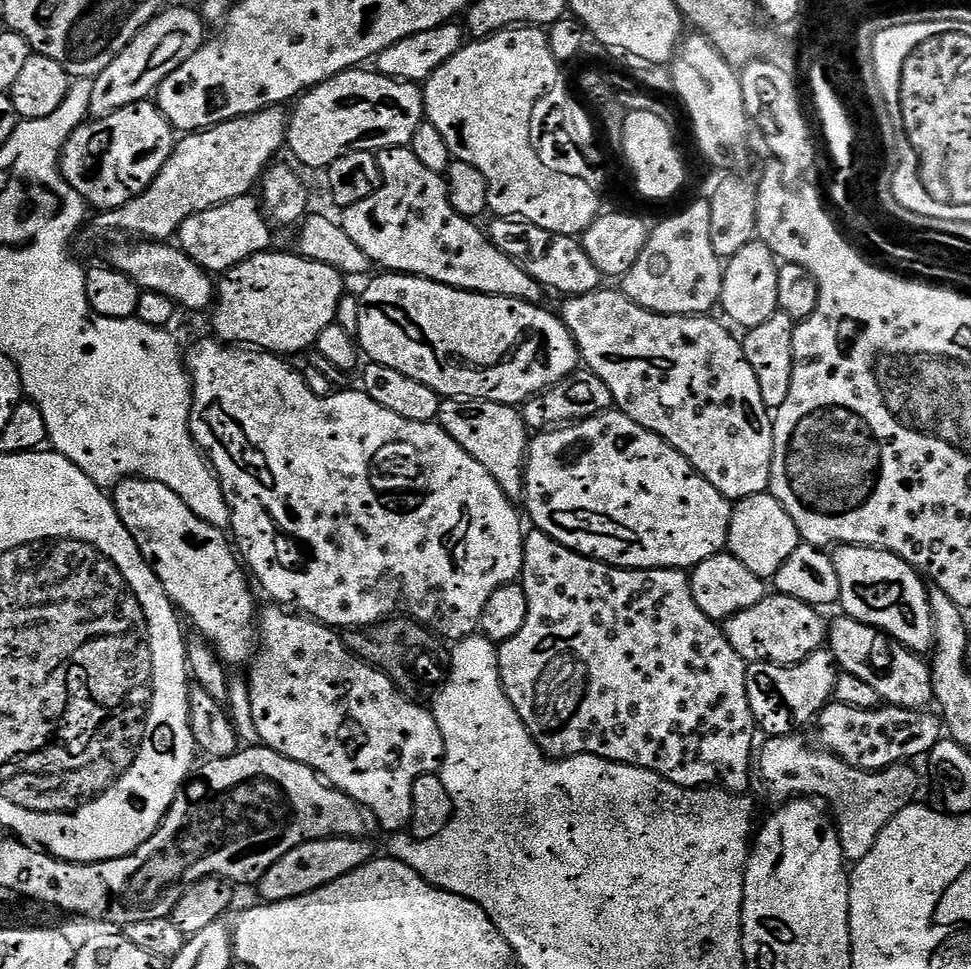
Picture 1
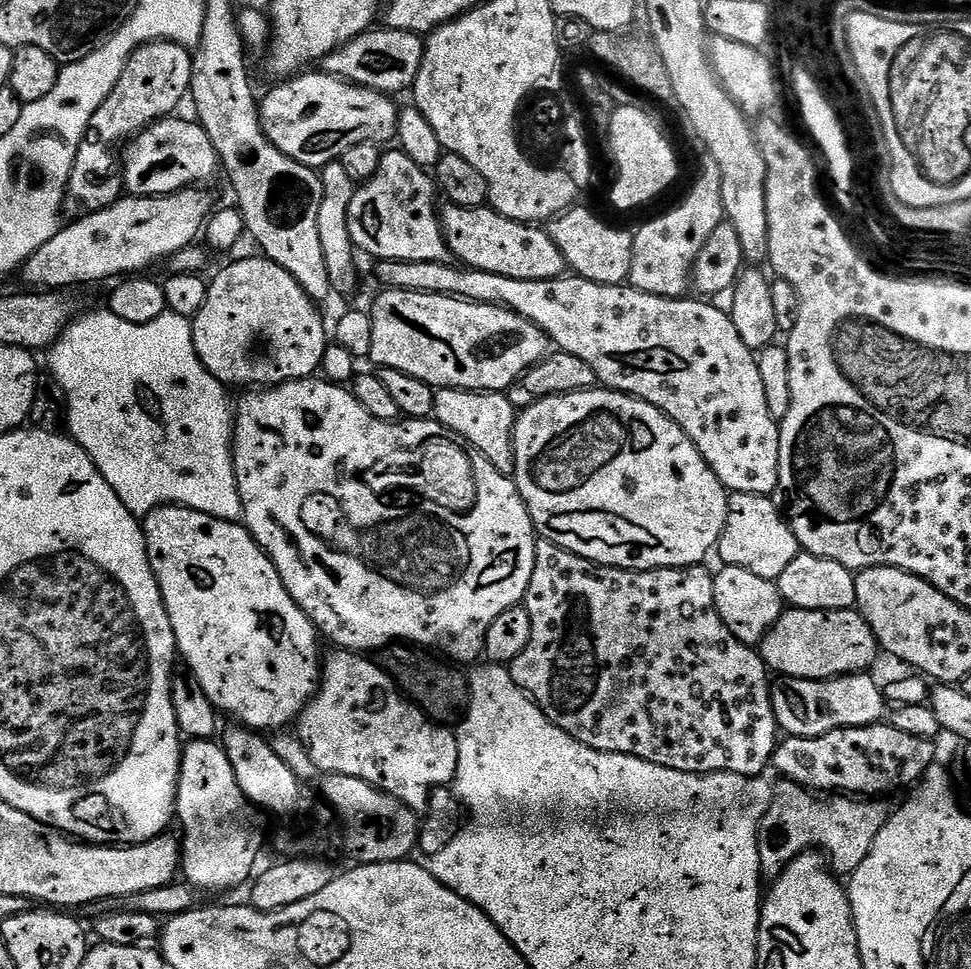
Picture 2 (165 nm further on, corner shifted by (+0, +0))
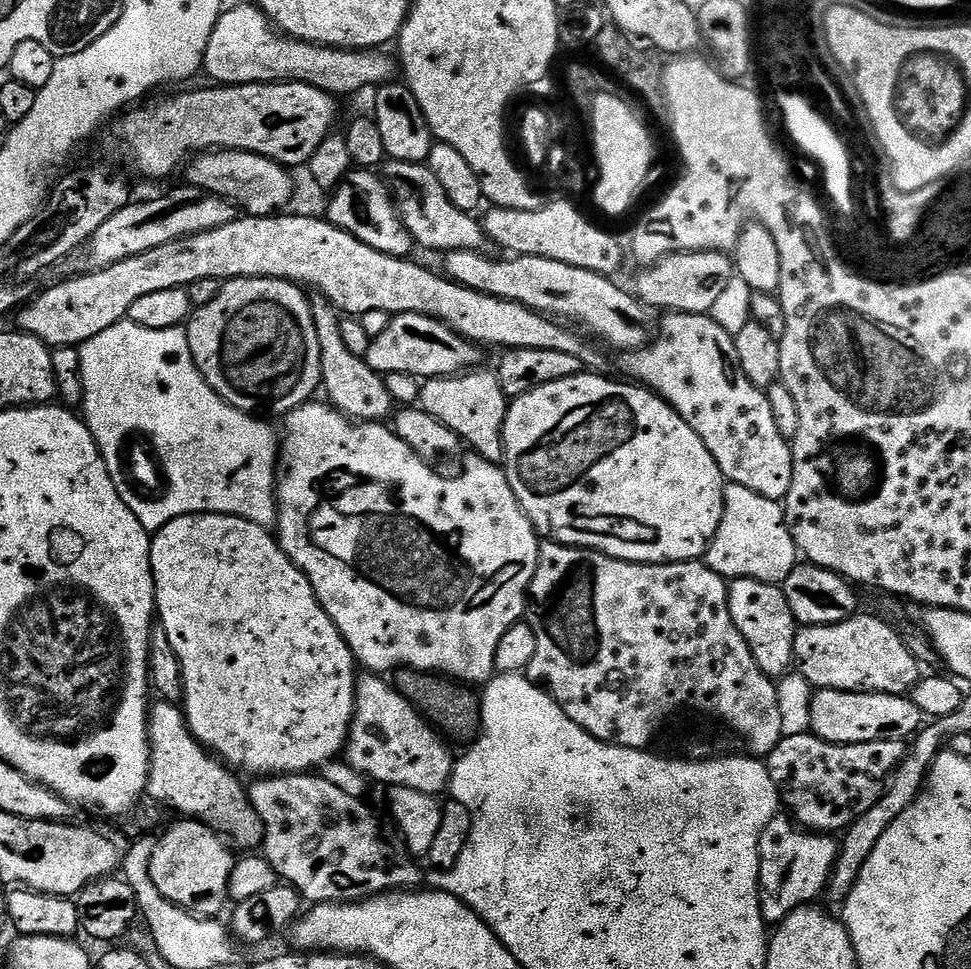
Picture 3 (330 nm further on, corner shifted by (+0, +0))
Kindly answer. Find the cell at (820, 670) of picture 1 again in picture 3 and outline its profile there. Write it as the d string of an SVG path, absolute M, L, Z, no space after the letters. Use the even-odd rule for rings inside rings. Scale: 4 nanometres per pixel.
M821 688L813 695L810 706L810 728L821 740L831 744L865 744L875 740L903 740L915 737L926 717L907 695L895 696L885 692L843 692Z

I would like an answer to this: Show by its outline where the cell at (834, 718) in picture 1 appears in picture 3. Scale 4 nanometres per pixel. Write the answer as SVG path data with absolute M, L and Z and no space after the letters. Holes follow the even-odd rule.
M805 734L785 736L780 745L768 753L766 763L770 778L774 778L774 786L780 791L783 807L789 808L787 811L794 817L795 823L821 834L836 834L847 830L859 816L870 810L870 806L874 806L884 797L885 787L892 773L904 761L905 751L906 744L903 740L831 744L815 734Z

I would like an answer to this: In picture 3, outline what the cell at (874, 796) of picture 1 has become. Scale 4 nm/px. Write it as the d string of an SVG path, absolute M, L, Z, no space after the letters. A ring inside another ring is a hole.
M777 814L764 827L760 839L760 909L765 925L779 926L794 909L819 901L816 899L825 895L839 855L835 835L805 830L787 815Z

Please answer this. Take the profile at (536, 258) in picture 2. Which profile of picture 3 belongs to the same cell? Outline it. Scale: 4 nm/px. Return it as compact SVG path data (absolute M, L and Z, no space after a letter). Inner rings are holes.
M392 162L387 168L386 180L398 197L398 211L408 233L419 247L421 244L424 248L433 248L436 252L447 254L453 250L476 250L481 247L480 243L485 243L481 221L475 215L453 208L444 199L443 190L424 164Z

